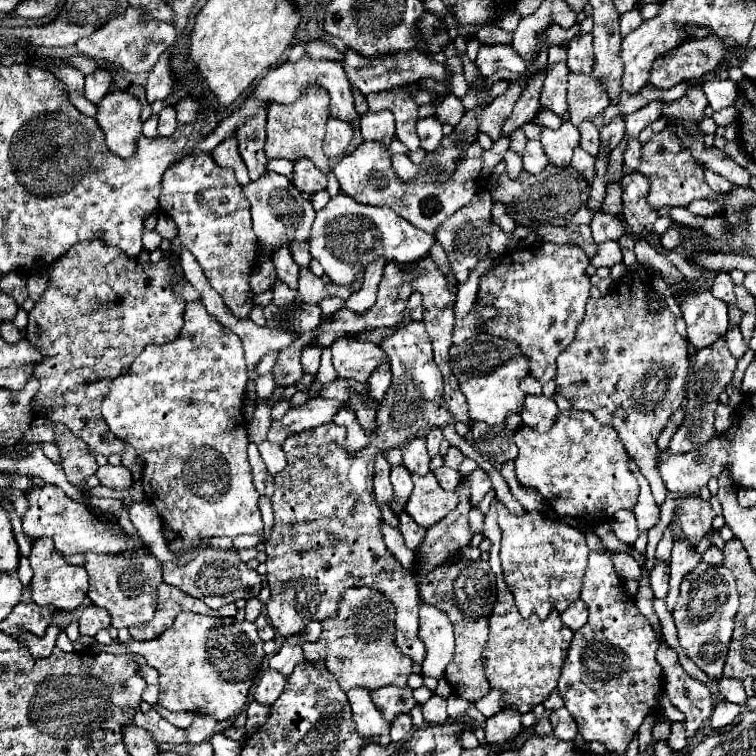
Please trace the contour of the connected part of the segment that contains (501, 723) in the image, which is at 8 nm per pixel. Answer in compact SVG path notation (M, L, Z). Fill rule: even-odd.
M503 708L495 716L487 718L485 722L485 740L487 744L501 744L513 736L523 732L517 708Z

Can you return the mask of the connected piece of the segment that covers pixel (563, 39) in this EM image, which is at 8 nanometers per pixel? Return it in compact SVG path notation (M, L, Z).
M553 24L551 28L539 32L539 36L537 36L537 48L543 48L543 44L559 44L559 46L565 48L573 40L573 36L577 36L579 32L581 32L579 24L571 26L569 30L563 30L561 26Z

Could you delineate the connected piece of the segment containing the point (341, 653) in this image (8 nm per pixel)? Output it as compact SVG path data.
M349 588L349 592L341 596L339 610L341 610L339 616L321 622L323 632L319 640L303 644L305 660L309 662L321 660L325 668L331 674L335 674L339 686L345 692L355 686L363 686L367 690L375 690L381 686L405 688L413 662L395 644L395 626L393 626L395 612L391 602L377 590Z

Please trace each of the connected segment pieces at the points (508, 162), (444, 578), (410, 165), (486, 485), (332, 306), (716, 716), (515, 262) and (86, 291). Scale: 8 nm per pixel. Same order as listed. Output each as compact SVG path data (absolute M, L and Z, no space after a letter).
M507 150L503 160L505 160L505 172L507 172L507 176L509 176L509 178L517 178L517 176L519 176L519 172L523 170L521 156L519 156L519 154L515 154L515 152L511 152L511 150Z
M459 558L447 564L437 566L425 580L419 584L419 596L423 604L433 604L435 608L441 608L453 628L455 628L455 656L451 664L445 670L445 678L451 684L453 692L469 702L479 702L491 692L491 686L485 676L485 660L483 660L483 648L487 644L489 634L489 616L495 606L497 586L495 586L495 574L485 560L467 560Z
M404 154L393 155L392 166L397 172L397 176L405 181L413 179L419 172L417 165Z
M477 468L475 472L469 474L467 480L469 480L469 486L471 486L471 504L477 506L483 500L483 496L491 490L491 478L485 470Z
M338 297L327 298L319 304L322 310L322 314L327 317L335 313L336 310L338 310L338 308L340 308L342 305L343 305L343 300L341 300Z
M721 700L713 706L713 714L711 714L711 726L717 730L717 728L723 728L727 724L731 724L737 714L741 712L741 706L737 704L729 704L727 700Z
M545 242L535 248L507 252L495 270L479 282L477 302L493 304L499 312L497 318L485 326L485 332L519 342L523 354L531 360L531 374L541 384L555 378L555 358L569 348L585 314L591 288L585 276L587 266L589 258L581 248Z
M87 240L73 244L65 256L49 264L47 274L47 290L39 304L29 312L25 330L27 340L43 352L43 362L33 372L40 382L40 389L33 398L33 410L45 410L43 418L69 426L73 434L89 446L89 454L121 454L125 448L109 448L115 436L101 416L101 402L109 392L109 384L147 344L169 344L181 332L185 304L171 292L169 262L163 258L155 266L151 262L143 264L115 246L107 246L101 240Z

